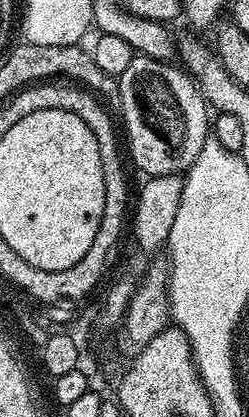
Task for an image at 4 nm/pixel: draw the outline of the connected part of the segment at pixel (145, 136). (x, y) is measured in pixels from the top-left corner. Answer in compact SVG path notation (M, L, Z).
M134 54L131 65L127 65L127 69L123 69L123 73L117 79L119 85L119 97L121 102L119 104L119 110L121 115L125 118L125 131L123 127L123 135L129 138L129 151L127 147L127 155L133 158L133 163L141 171L146 171L146 176L152 177L155 175L181 175L182 173L188 172L189 167L195 161L195 157L199 157L199 153L203 149L205 140L210 138L211 135L211 111L207 106L205 99L201 96L201 91L197 88L197 84L193 81L193 76L188 71L182 69L180 66L173 67L172 62L164 63L163 61L155 61L151 57L146 55Z

